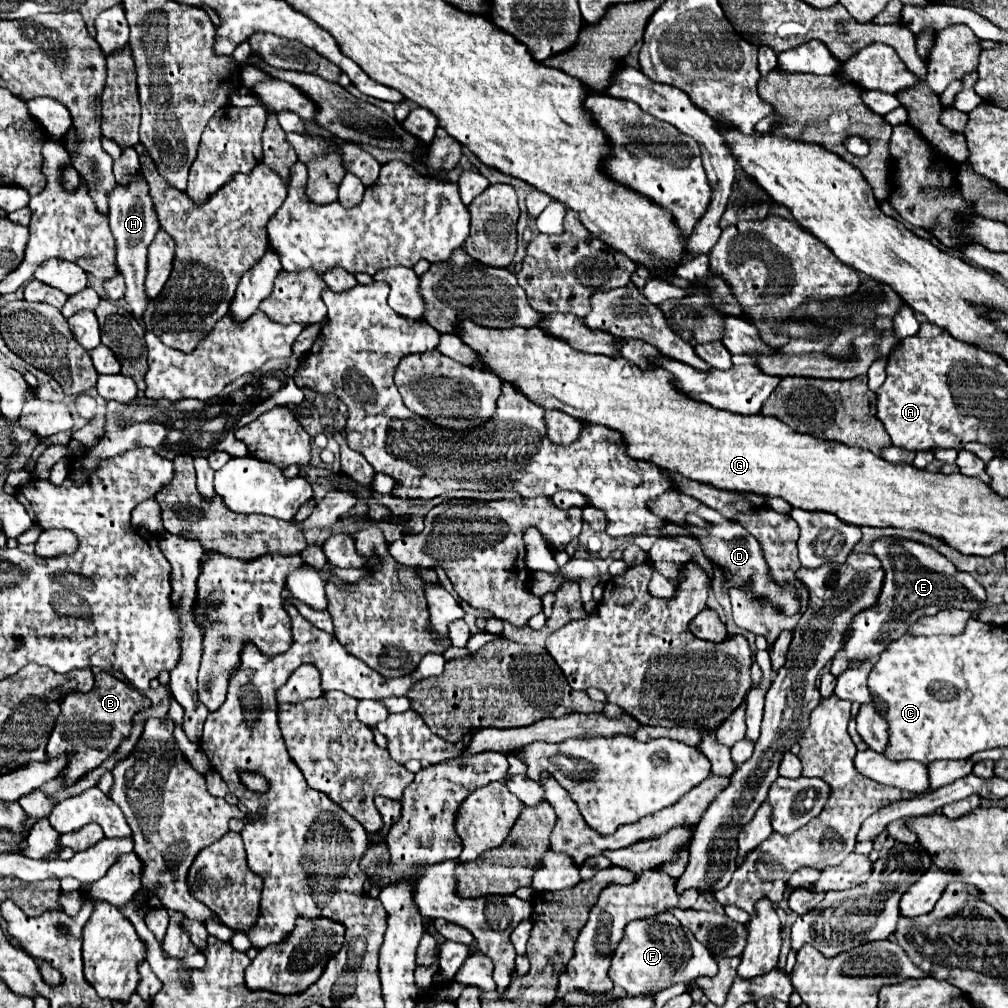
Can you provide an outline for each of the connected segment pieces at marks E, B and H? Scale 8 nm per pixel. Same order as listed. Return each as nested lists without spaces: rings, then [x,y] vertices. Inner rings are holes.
[[[892,538],[874,542],[874,554],[884,564],[884,588],[880,592],[876,608],[868,608],[868,612],[860,612],[860,616],[852,620],[852,636],[846,640],[844,650],[840,650],[832,660],[830,674],[834,676],[846,672],[852,662],[880,656],[880,652],[884,652],[884,648],[892,640],[904,634],[904,628],[908,624],[914,624],[922,616],[938,614],[944,608],[978,612],[986,602],[984,588],[980,588],[980,584],[976,584],[976,580],[972,580],[972,576],[968,576],[966,572],[956,572],[956,568],[952,568],[952,564],[944,556],[932,552],[930,546]]]
[[[108,672],[96,674],[96,684],[90,692],[70,692],[68,696],[64,696],[60,702],[60,716],[56,718],[56,726],[46,748],[48,758],[70,756],[64,772],[60,774],[64,778],[64,784],[76,784],[84,774],[98,768],[108,756],[112,756],[118,750],[120,742],[130,736],[134,714],[140,710],[148,710],[150,706],[152,702],[144,694]],[[88,722],[96,726],[84,726]],[[104,728],[108,730],[108,734],[104,734]]]
[[[140,178],[140,180],[136,180],[136,184],[132,184],[132,188],[116,186],[112,196],[108,196],[108,202],[112,208],[112,212],[108,216],[110,230],[116,240],[116,268],[124,276],[124,282],[126,282],[124,300],[130,304],[134,316],[142,318],[146,306],[150,304],[150,300],[144,296],[146,250],[148,250],[154,234],[158,232],[156,212],[152,212],[152,198],[148,196],[148,184],[144,184],[144,178]]]

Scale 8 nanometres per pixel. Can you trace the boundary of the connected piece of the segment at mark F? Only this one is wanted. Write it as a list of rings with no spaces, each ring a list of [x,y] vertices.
[[[670,912],[654,916],[652,920],[634,920],[626,928],[626,936],[620,942],[618,952],[612,956],[610,980],[626,990],[630,996],[644,992],[662,992],[664,988],[684,982],[690,984],[698,976],[716,976],[718,966],[714,956],[684,928]]]

